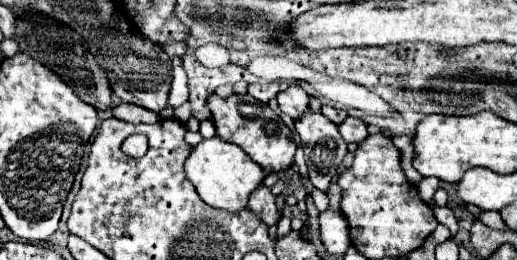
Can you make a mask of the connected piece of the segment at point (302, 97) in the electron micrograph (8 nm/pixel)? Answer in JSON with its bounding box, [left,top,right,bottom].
[277,86,309,120]

